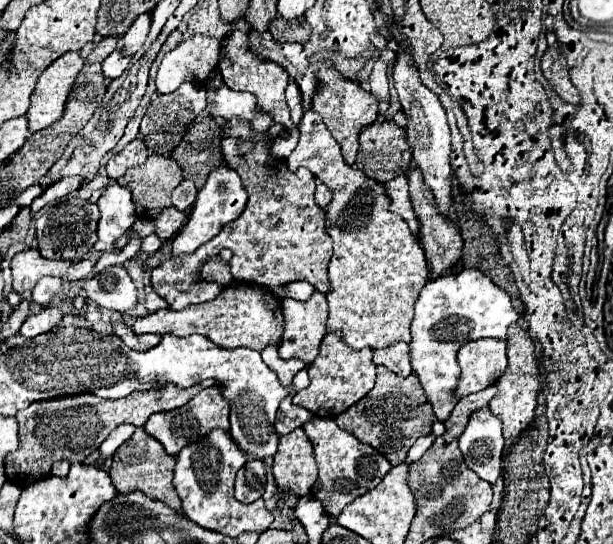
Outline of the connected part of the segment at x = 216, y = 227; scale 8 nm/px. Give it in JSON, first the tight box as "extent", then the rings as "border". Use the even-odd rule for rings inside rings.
{"extent":[173,166,247,256],"border":[[[227,166],[215,168],[209,174],[203,190],[197,194],[197,200],[195,200],[195,206],[191,210],[191,216],[189,216],[187,224],[183,226],[183,230],[173,240],[173,256],[177,256],[177,254],[191,254],[201,244],[205,244],[211,238],[215,238],[223,230],[225,224],[229,224],[229,222],[233,222],[235,218],[241,216],[241,212],[245,210],[245,204],[247,204],[247,192],[243,188],[241,176],[235,170],[227,168]]]}

